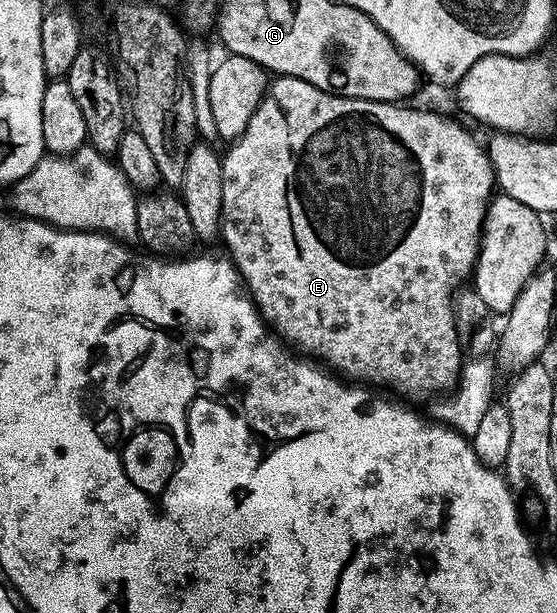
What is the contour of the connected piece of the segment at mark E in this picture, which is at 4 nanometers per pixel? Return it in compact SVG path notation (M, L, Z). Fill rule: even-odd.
M282 76L270 79L263 99L257 104L249 124L245 124L245 132L241 132L228 146L231 147L227 155L224 153L221 158L221 239L227 245L226 253L239 271L239 277L243 279L246 293L268 327L284 343L318 360L344 379L362 380L403 400L434 399L446 395L455 386L461 367L461 341L455 331L453 295L466 283L463 282L466 278L468 281L472 277L475 262L479 259L483 216L496 189L495 173L491 171L484 147L475 143L469 131L462 130L457 123L439 114L410 110L407 104L342 98L321 88L313 88L313 84L305 80Z

